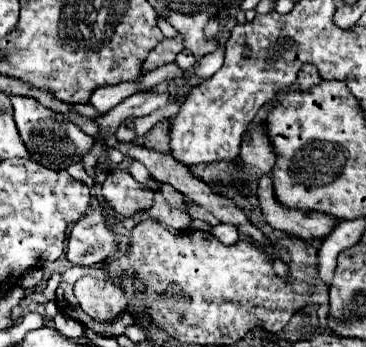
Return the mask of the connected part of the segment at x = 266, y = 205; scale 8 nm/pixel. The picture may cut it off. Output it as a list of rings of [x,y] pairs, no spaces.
[[[262,176],[256,190],[264,222],[276,230],[284,230],[302,240],[324,240],[338,224],[336,218],[320,212],[298,212],[282,206],[274,198],[272,178]]]

